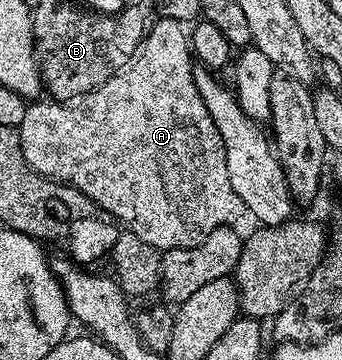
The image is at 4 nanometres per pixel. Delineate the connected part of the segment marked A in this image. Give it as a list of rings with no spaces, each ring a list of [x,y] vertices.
[[[156,19],[147,31],[147,36],[139,43],[139,49],[133,54],[131,61],[101,86],[86,92],[83,96],[75,97],[74,100],[52,102],[50,99],[47,99],[48,101],[40,99],[38,102],[28,103],[25,118],[17,129],[25,162],[40,176],[46,176],[56,184],[66,184],[69,188],[81,190],[85,198],[101,206],[101,210],[105,210],[116,222],[130,228],[133,234],[137,234],[137,238],[141,238],[141,242],[153,246],[156,250],[197,246],[209,234],[213,234],[213,230],[234,225],[236,223],[234,220],[239,215],[244,215],[245,209],[241,198],[237,198],[233,185],[229,183],[229,170],[225,166],[225,146],[221,142],[217,126],[213,126],[213,118],[209,118],[209,110],[205,110],[205,102],[201,102],[201,94],[197,94],[195,70],[188,29],[177,20]]]

